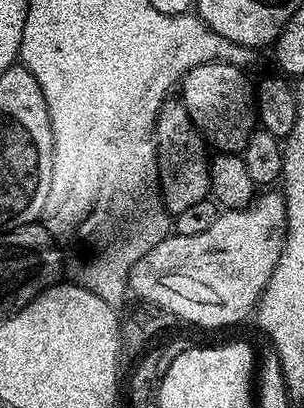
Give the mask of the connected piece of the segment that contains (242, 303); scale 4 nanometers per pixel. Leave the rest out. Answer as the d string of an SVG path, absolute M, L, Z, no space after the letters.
M261 191L244 208L221 211L214 226L202 234L170 234L158 242L130 270L131 295L166 310L177 321L185 320L200 328L228 328L255 313L266 282L270 282L270 274L278 266L287 229L283 191Z

